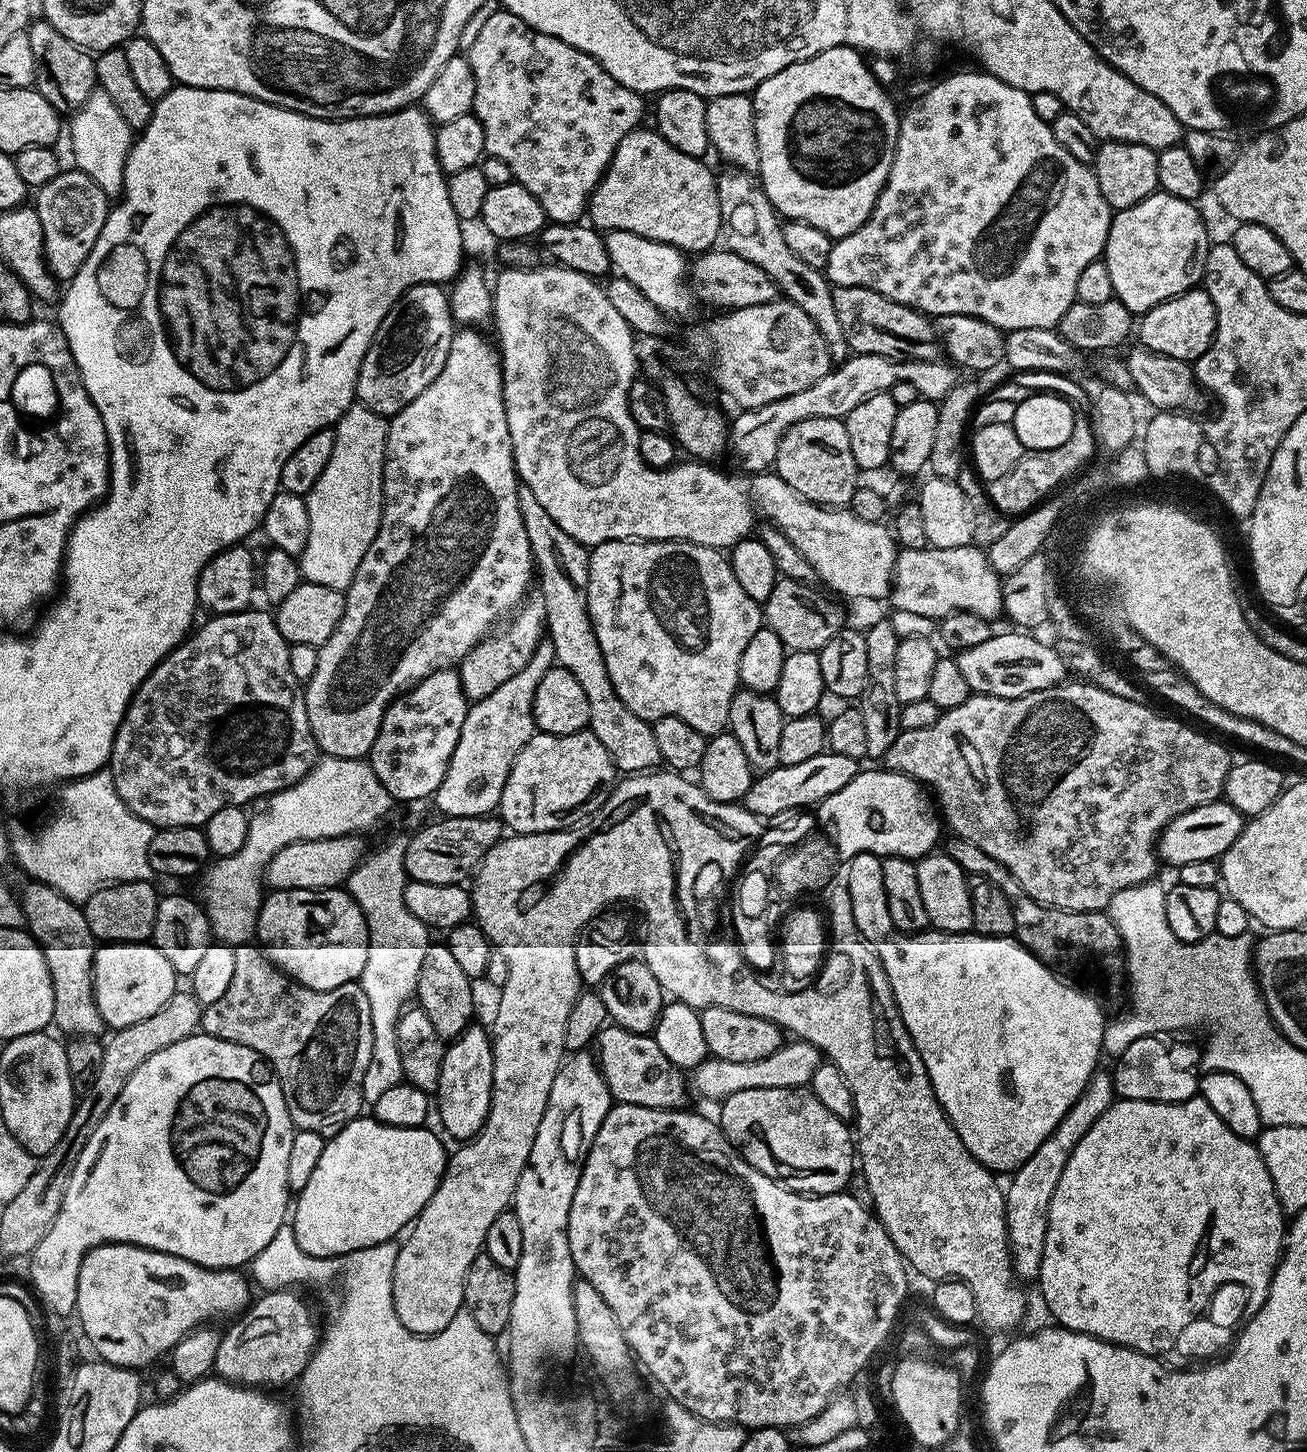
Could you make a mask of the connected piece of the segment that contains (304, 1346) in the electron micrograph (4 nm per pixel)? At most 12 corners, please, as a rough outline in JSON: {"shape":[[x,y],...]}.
{"shape":[[291,1287],[265,1291],[221,1335],[229,1384],[295,1385],[321,1325]]}

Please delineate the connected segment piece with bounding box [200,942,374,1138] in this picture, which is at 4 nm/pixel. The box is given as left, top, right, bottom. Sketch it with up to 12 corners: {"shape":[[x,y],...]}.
{"shape":[[234,947],[205,1036],[250,1046],[299,1131],[365,1107],[370,998]]}

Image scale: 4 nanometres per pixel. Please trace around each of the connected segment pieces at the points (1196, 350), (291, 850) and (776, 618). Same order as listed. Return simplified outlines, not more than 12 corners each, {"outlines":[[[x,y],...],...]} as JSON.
{"outlines":[[[1194,287],[1143,313],[1139,343],[1194,362],[1216,333]],[[356,834],[299,840],[268,863],[272,890],[338,888],[364,852]],[[777,579],[762,620],[788,652],[819,652],[846,624],[818,589]]]}

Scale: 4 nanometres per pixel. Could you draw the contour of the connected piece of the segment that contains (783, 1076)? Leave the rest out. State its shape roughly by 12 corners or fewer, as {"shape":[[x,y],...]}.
{"shape":[[797,1039],[758,1062],[709,1058],[690,1084],[723,1102],[738,1090],[811,1085],[822,1053]]}

